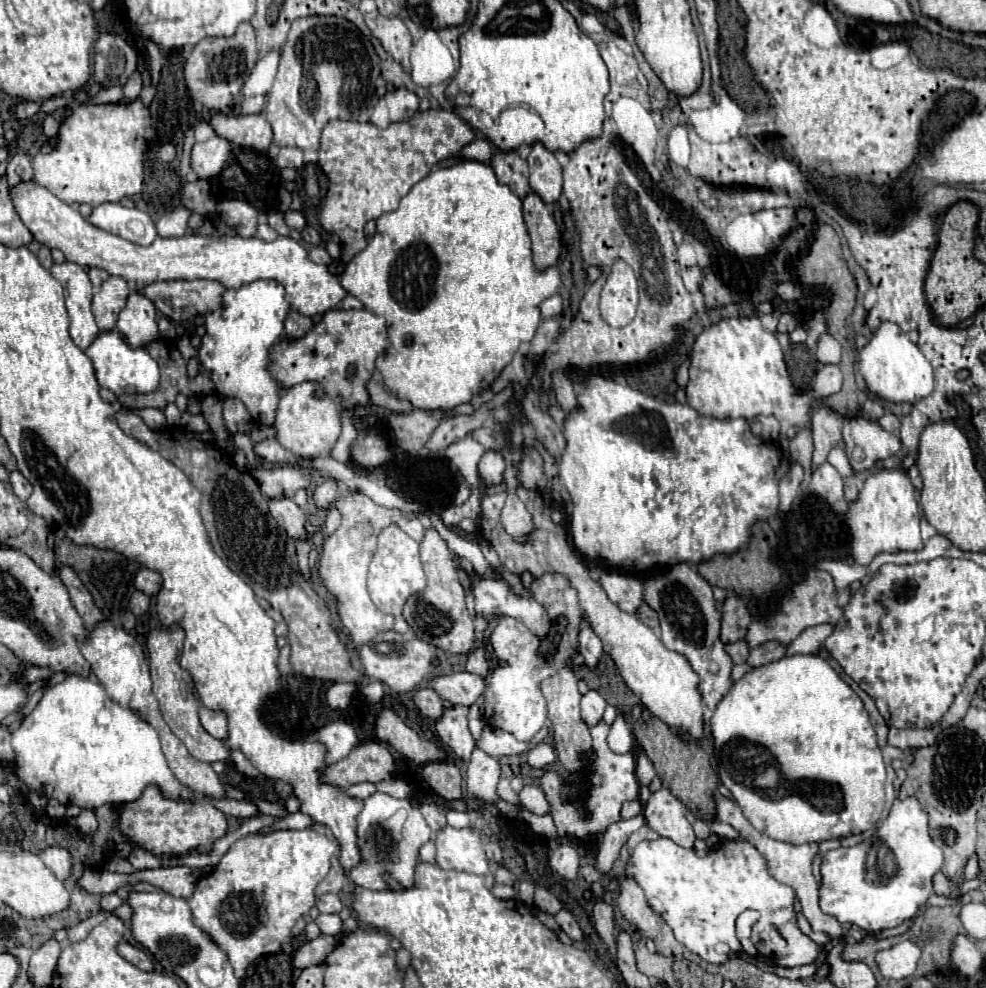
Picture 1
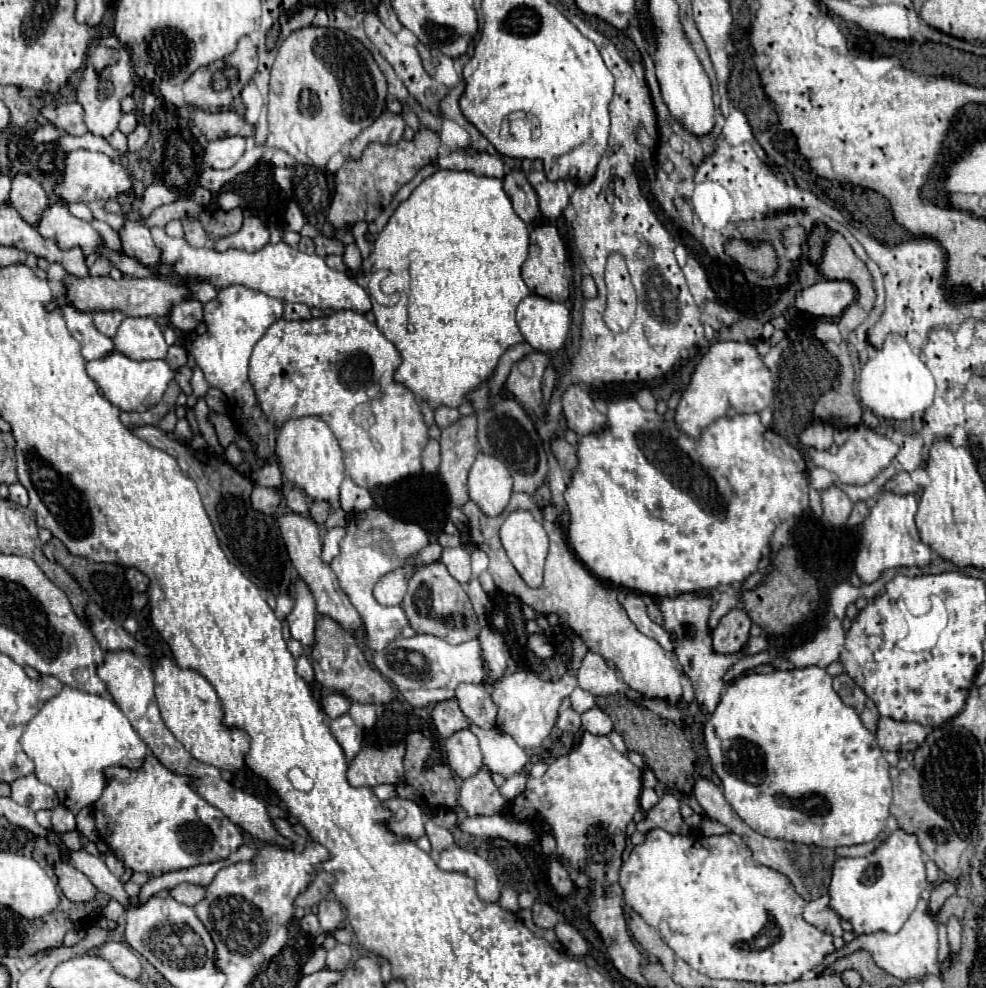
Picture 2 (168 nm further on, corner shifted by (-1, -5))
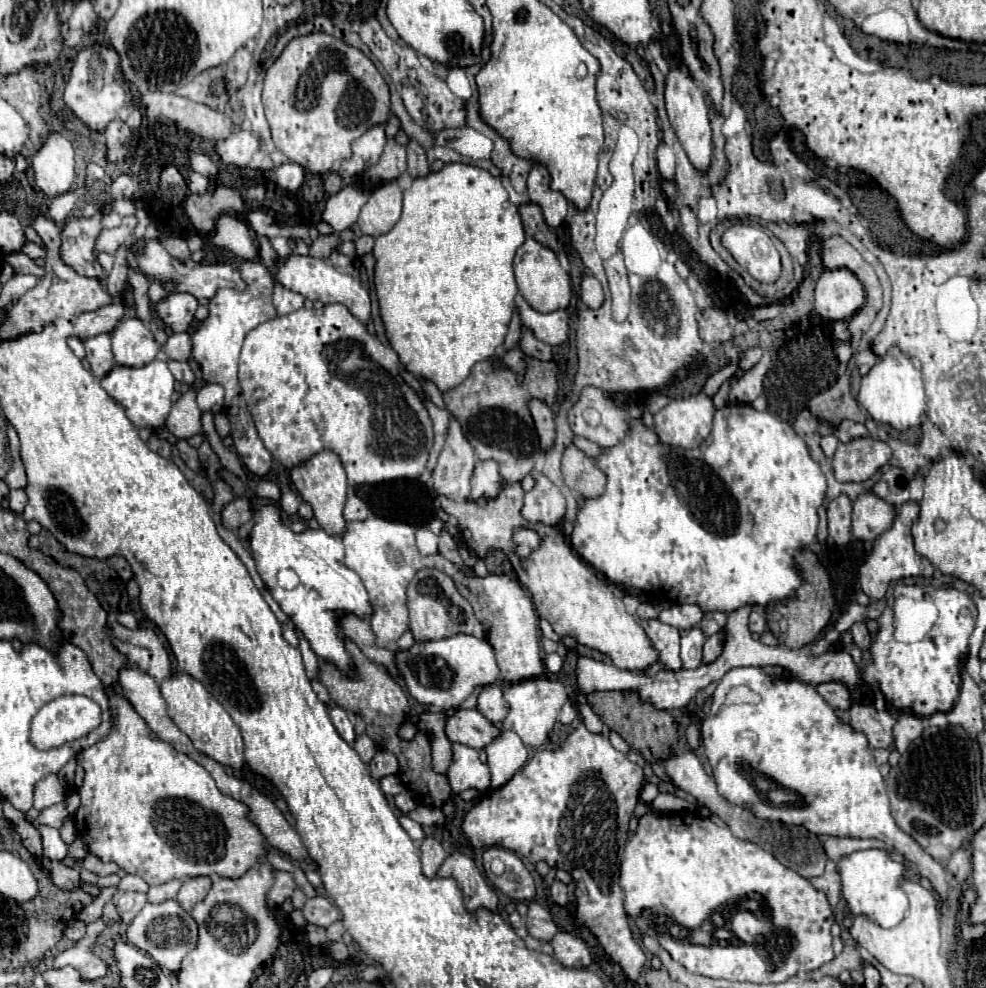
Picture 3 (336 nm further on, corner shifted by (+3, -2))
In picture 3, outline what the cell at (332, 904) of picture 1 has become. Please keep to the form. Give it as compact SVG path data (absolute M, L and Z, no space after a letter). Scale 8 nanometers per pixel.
M317 895L313 899L307 899L307 903L303 905L301 911L303 911L307 923L321 925L321 927L329 927L331 923L341 919L339 909L327 897L321 897L321 895Z

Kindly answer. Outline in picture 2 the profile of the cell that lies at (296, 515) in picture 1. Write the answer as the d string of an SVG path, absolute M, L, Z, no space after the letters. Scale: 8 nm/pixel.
M297 512L283 514L277 520L277 524L279 524L281 536L285 540L285 546L287 546L287 552L289 552L289 558L291 558L295 570L309 584L309 588L311 588L311 592L315 596L317 612L325 614L325 616L329 616L333 620L337 620L347 630L359 628L361 626L361 618L359 618L357 610L353 608L353 604L349 602L349 598L345 596L345 592L339 588L339 582L335 578L333 570L321 560L321 534L319 534L317 524L311 518L305 518L303 514L297 514Z

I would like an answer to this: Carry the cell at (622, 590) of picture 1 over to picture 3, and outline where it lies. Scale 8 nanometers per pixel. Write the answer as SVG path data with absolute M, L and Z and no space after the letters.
M659 619L641 621L641 625L643 625L653 649L659 653L659 663L669 671L679 671L681 669L679 631L671 625L661 623Z

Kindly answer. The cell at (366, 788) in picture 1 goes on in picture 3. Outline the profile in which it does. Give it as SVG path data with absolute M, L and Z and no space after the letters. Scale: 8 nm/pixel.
M397 775L383 777L383 779L379 781L379 785L381 785L381 791L383 791L385 795L397 795L397 793L401 793L401 791L403 791L403 783L399 781L399 777L397 777Z

